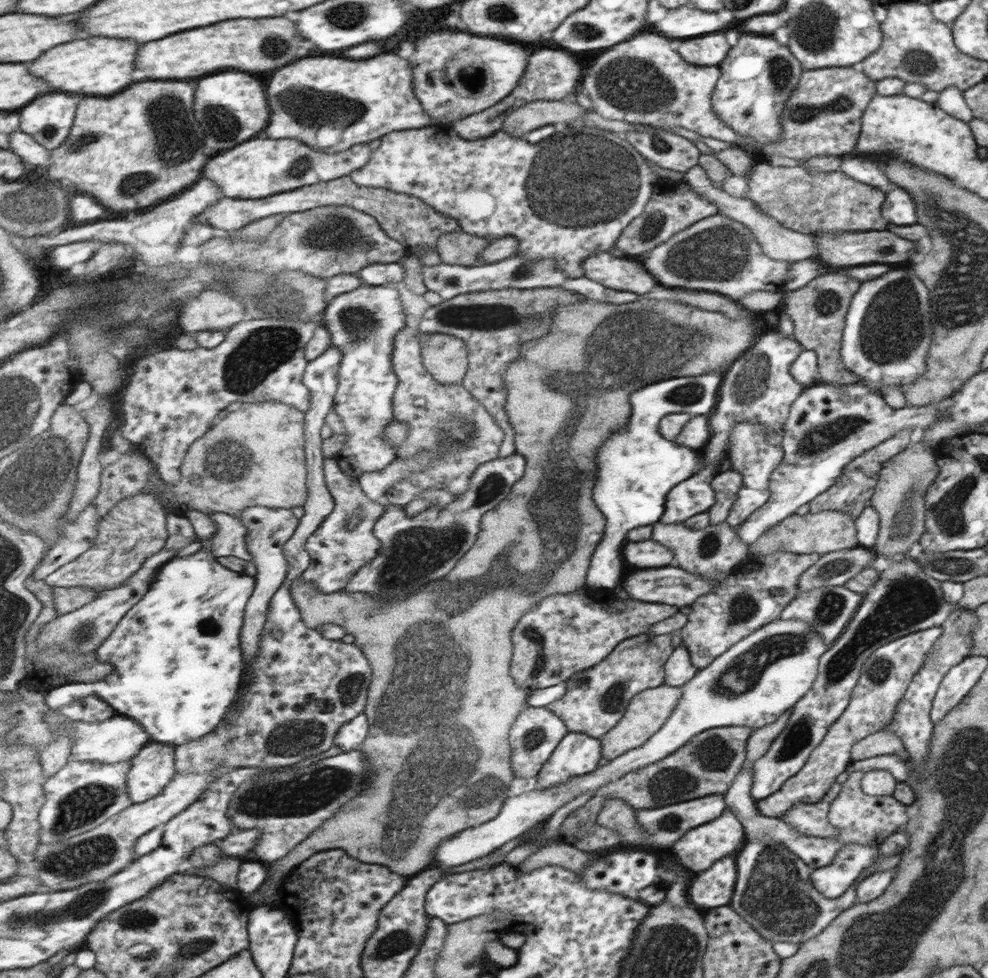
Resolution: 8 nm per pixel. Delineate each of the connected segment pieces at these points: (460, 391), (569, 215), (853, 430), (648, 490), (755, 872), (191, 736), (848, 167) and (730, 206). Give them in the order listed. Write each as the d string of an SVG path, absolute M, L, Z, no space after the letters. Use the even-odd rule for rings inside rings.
M409 327L395 337L394 368L400 382L393 394L395 420L408 427L397 458L406 461L424 451L430 453L430 457L439 454L439 458L434 467L396 482L379 502L404 508L427 490L447 491L453 498L462 496L471 487L475 472L499 457L504 436L499 421L463 384L443 384L434 380L423 365L419 339Z
M436 124L430 126L430 128L395 131L389 135L384 135L380 146L374 151L368 164L359 168L351 177L356 181L357 185L363 187L385 188L389 191L419 197L422 202L425 202L432 208L438 209L442 213L447 213L448 216L458 220L461 230L474 236L490 237L492 240L513 236L519 242L514 255L525 256L528 260L553 258L557 260L560 271L568 274L568 277L582 277L584 260L599 252L608 252L610 248L616 246L616 242L622 236L622 232L643 214L648 202L650 202L650 194L652 194L654 182L658 180L658 176L652 169L652 164L648 163L647 158L642 153L638 154L638 149L634 150L634 148L634 145L626 139L624 134L601 130L592 124L570 127L563 134L556 134L553 138L550 138L548 144L546 144L546 140L532 144L525 137L515 137L501 130L486 138L464 140L451 126L445 127L441 124Z
M826 383L808 386L792 404L784 432L786 440L781 444L784 460L772 475L771 498L735 529L738 540L748 546L755 543L762 534L795 513L800 505L809 504L834 486L849 462L863 452L887 441L902 429L931 428L944 413L945 410L934 404L894 409L876 392L858 397L843 395L835 386Z
M722 370L707 372L695 377L672 378L642 386L632 392L631 416L625 429L611 436L608 444L600 448L600 476L595 487L594 500L603 515L608 518L608 536L592 560L592 572L588 572L588 586L614 588L624 576L622 546L626 532L659 522L666 512L667 496L684 480L704 469L702 450L691 449L668 440L659 431L663 416L672 413L706 414L716 406L718 388L722 382Z
M746 839L742 851L734 856L737 866L735 889L729 905L737 912L762 939L772 942L794 942L802 945L820 934L842 911L847 911L855 904L854 882L846 894L839 896L838 900L826 898L814 888L811 881L810 868L801 858L798 858L788 847L778 841L761 841L760 839Z
M202 548L192 556L176 556L176 558L172 559L169 563L166 563L160 572L158 572L158 574L160 574L158 580L152 584L150 590L148 590L146 596L144 596L144 599L122 619L122 622L116 627L116 630L112 632L112 636L106 638L106 642L96 650L100 662L114 664L115 671L101 683L82 683L75 685L74 682L72 685L64 685L52 689L47 698L51 708L58 711L59 708L70 706L70 704L74 704L77 700L87 699L89 696L99 696L116 708L118 714L128 714L128 717L139 720L151 734L152 741L162 742L162 744L176 746L177 748L184 744L192 744L192 742L204 740L214 731L218 731L226 719L227 714L230 712L230 708L232 708L239 698L242 688L244 688L244 676L248 662L245 658L245 652L243 651L242 634L247 618L247 607L248 604L251 603L251 599L255 596L258 583L256 576L236 572L224 566L219 559L220 558L216 556L214 552L211 552L211 548Z
M844 157L840 170L854 180L879 188L885 193L895 188L894 183L892 183L892 180L883 171L882 167L870 162L870 160L859 159L858 157L853 159Z
M698 164L684 173L683 182L691 185L692 191L698 193L702 197L706 197L719 207L719 213L731 218L732 220L741 222L743 225L752 231L755 239L762 244L762 249L772 260L780 260L784 263L799 262L799 260L814 259L817 256L817 246L811 235L802 234L789 228L786 228L782 223L779 223L774 217L768 216L761 211L757 202L748 198L738 199L726 193L722 187L714 186L708 178L706 171Z

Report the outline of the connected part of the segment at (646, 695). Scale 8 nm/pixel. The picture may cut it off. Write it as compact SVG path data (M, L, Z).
M662 684L659 687L649 688L639 693L640 696L636 696L636 700L631 700L632 708L628 708L628 716L624 716L624 720L619 720L620 728L616 728L616 732L608 731L608 736L600 737L600 741L603 742L604 758L609 761L647 743L672 716L680 698L683 696L683 689Z

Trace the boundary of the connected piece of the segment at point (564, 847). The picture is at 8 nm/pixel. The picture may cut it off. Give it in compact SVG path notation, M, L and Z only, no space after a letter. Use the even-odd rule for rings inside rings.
M555 841L530 854L517 868L520 873L529 873L546 865L554 865L580 873L596 857L598 854L582 852L574 845Z

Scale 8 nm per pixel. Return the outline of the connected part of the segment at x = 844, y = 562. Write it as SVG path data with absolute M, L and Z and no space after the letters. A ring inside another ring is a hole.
M860 546L823 554L814 566L800 576L799 593L822 586L842 586L864 568L872 567L877 558L875 551Z

